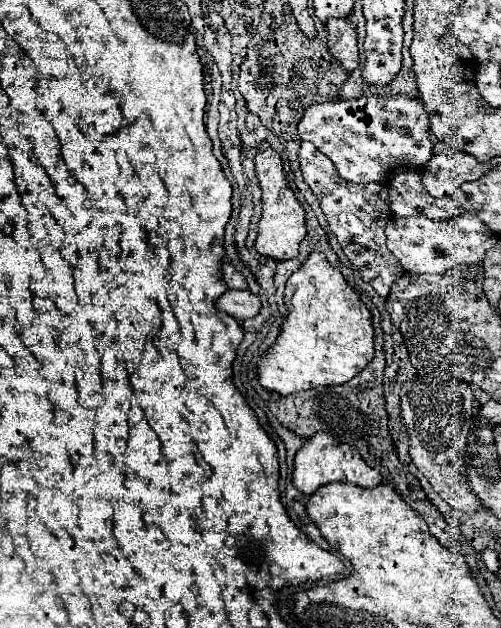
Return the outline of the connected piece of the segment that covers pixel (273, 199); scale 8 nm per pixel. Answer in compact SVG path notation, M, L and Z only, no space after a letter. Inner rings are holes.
M268 148L256 156L256 176L258 184L262 188L262 218L258 222L258 240L256 250L264 256L270 256L274 260L290 260L298 258L300 242L306 238L306 212L302 204L296 200L296 194L288 186L282 170L282 158L276 150Z

